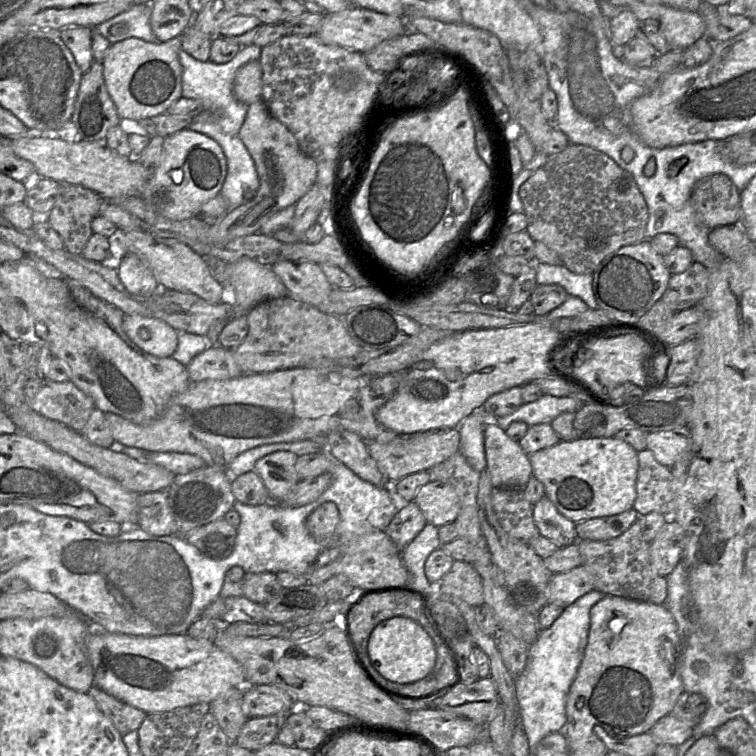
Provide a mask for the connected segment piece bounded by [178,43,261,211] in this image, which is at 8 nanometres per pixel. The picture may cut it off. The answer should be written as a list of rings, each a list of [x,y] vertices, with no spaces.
[[[254,44],[242,46],[235,57],[227,63],[216,64],[210,60],[201,62],[182,49],[178,53],[182,67],[181,94],[184,98],[198,99],[204,104],[204,110],[216,114],[215,122],[193,122],[188,129],[204,134],[215,140],[222,148],[227,160],[227,175],[220,194],[231,211],[252,199],[259,189],[259,177],[254,161],[244,143],[239,138],[239,130],[244,122],[248,105],[239,102],[233,94],[233,79],[236,71],[248,62],[258,60],[261,48]]]

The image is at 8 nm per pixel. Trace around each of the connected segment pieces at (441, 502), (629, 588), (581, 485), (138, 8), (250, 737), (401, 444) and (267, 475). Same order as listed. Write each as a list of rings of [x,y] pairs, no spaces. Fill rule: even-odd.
[[[439,480],[422,485],[413,500],[427,523],[437,527],[454,522],[460,510],[460,499],[455,488]]]
[[[640,517],[623,534],[607,540],[576,539],[582,565],[590,572],[594,590],[606,596],[620,596],[633,600],[665,604],[667,598],[667,576],[659,575],[650,558],[650,542],[642,538]]]
[[[579,437],[539,450],[529,455],[529,459],[532,475],[543,483],[545,495],[562,515],[574,523],[616,515],[634,506],[638,452],[624,440],[616,437]]]
[[[151,3],[133,4],[124,12],[110,18],[109,20],[106,20],[104,22],[98,24],[97,26],[93,27],[92,29],[93,29],[93,32],[98,33],[98,34],[99,34],[99,30],[101,30],[100,31],[101,34],[103,34],[104,37],[106,37],[107,39],[110,39],[110,38],[112,38],[112,36],[110,35],[110,32],[109,32],[110,29],[114,25],[119,24],[122,26],[122,30],[120,32],[123,32],[124,29],[129,28],[128,35],[133,35],[133,36],[135,36],[135,38],[140,38],[147,42],[154,42],[154,41],[156,41],[156,39],[155,39],[155,36],[154,36],[151,26],[150,26],[151,12],[152,12],[152,4]]]
[[[288,713],[249,718],[242,726],[235,743],[252,752],[276,741],[280,729],[285,725]]]
[[[458,428],[402,434],[389,443],[367,442],[369,452],[388,481],[396,482],[420,471],[428,471],[459,451]]]
[[[275,451],[260,458],[254,470],[262,479],[270,501],[280,503],[285,495],[300,481],[295,463],[298,456],[290,451]]]

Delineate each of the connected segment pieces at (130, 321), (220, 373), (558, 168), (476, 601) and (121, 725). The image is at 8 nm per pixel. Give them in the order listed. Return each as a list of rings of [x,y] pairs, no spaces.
[[[125,315],[123,329],[142,351],[156,357],[170,357],[178,345],[179,332],[155,317]]]
[[[218,344],[195,356],[186,367],[192,382],[222,380],[243,375],[235,361],[233,349]]]
[[[571,144],[562,152],[545,157],[545,163],[526,180],[520,187],[519,196],[524,206],[524,214],[527,217],[526,231],[535,242],[542,242],[548,248],[555,251],[561,259],[562,265],[576,274],[593,274],[600,263],[610,254],[628,245],[637,244],[645,239],[645,230],[648,223],[648,207],[639,190],[634,177],[623,170],[617,163],[605,153],[590,146]]]
[[[454,560],[450,570],[434,586],[437,595],[459,598],[472,607],[484,604],[482,579],[472,563]]]
[[[92,685],[87,693],[95,700],[98,708],[112,720],[121,735],[138,730],[147,716],[145,711],[118,700],[96,685]]]

